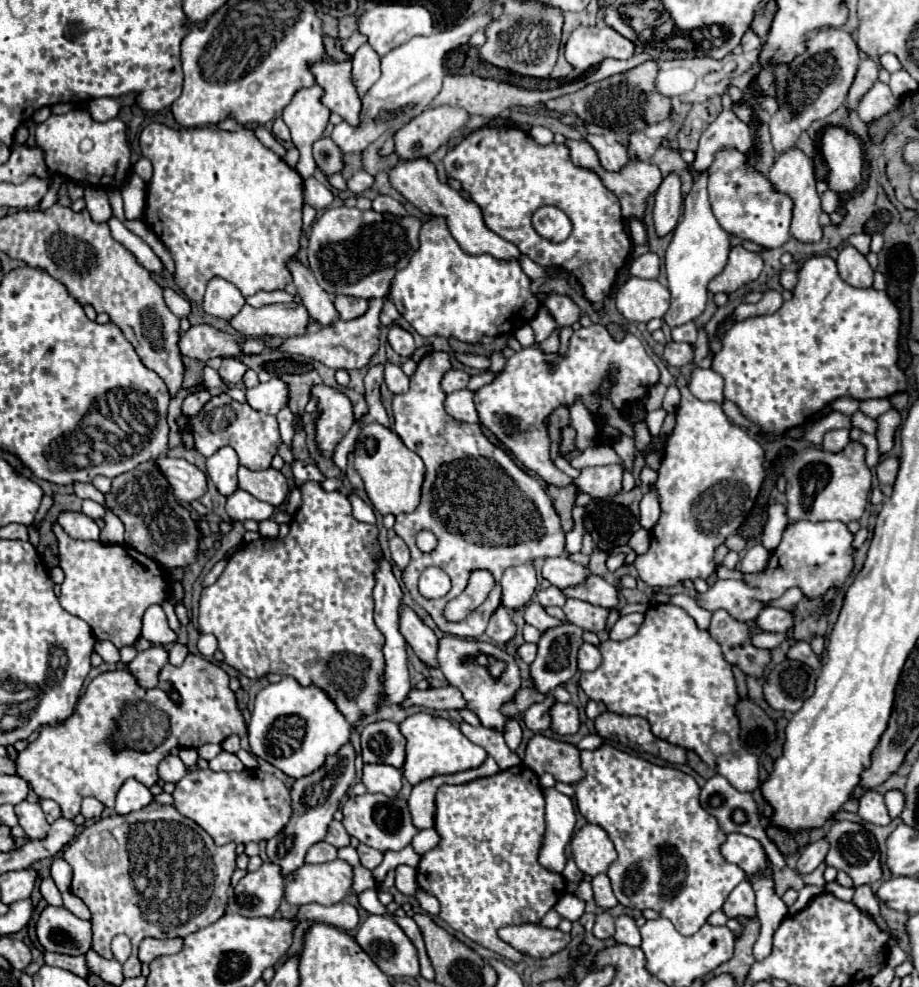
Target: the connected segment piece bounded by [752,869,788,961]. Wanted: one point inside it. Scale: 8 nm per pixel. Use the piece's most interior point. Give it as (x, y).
(771, 910)

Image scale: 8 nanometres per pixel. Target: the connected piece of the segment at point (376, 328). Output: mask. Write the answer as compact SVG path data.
M382 299L370 301L370 309L362 317L358 317L354 321L334 319L328 327L314 329L312 335L304 333L304 335L298 335L298 337L290 337L290 339L284 341L280 351L312 357L314 361L320 361L330 369L352 371L352 369L368 367L372 355L376 355L378 345L380 345L380 339L378 339L378 335L380 335L380 311L382 311Z

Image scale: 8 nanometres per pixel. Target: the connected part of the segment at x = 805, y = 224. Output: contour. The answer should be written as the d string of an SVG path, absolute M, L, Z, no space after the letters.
M790 147L788 151L784 151L776 157L768 177L778 191L788 193L794 201L794 217L792 217L792 225L790 225L792 237L796 237L798 241L804 241L804 243L820 241L822 239L822 227L818 223L818 215L822 213L822 207L820 207L820 195L816 193L816 177L814 177L812 159L802 149Z

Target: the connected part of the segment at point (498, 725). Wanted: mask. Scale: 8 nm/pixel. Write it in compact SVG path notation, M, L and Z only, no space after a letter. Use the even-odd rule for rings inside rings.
M444 635L442 639L438 639L438 669L444 673L446 681L462 693L462 697L466 701L466 707L480 719L482 727L504 733L506 721L510 717L504 715L500 709L502 709L504 703L512 701L514 695L522 687L520 667L516 663L516 659L506 649L500 649L492 643L482 643L482 641L474 641L474 639ZM494 659L502 659L506 663L506 667L504 667L504 671L498 679L494 679L490 669L488 669Z

